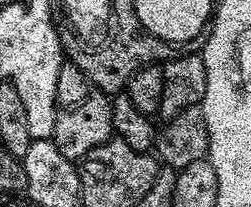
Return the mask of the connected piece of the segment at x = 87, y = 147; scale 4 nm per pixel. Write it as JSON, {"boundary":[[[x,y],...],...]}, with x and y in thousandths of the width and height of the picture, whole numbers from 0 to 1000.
{"boundary":[[[251,304],[227,377],[223,599],[203,657],[239,744],[311,783],[382,705],[442,671],[454,638],[442,531],[446,498],[426,449],[343,382],[299,309]]]}

